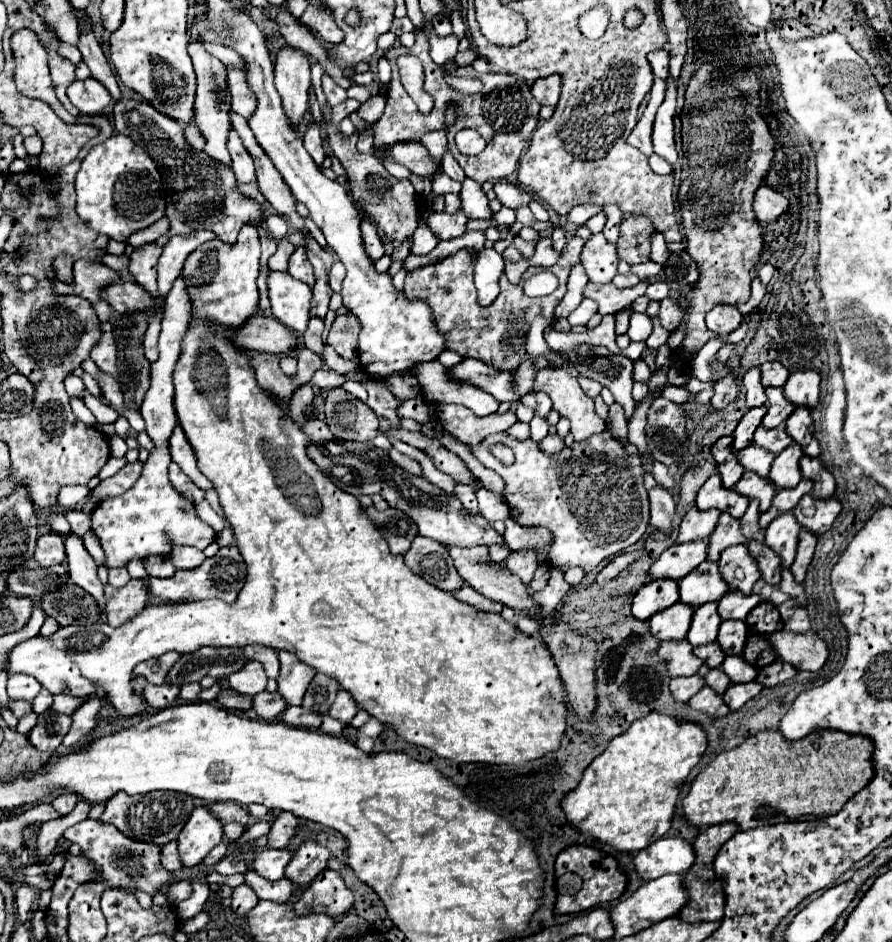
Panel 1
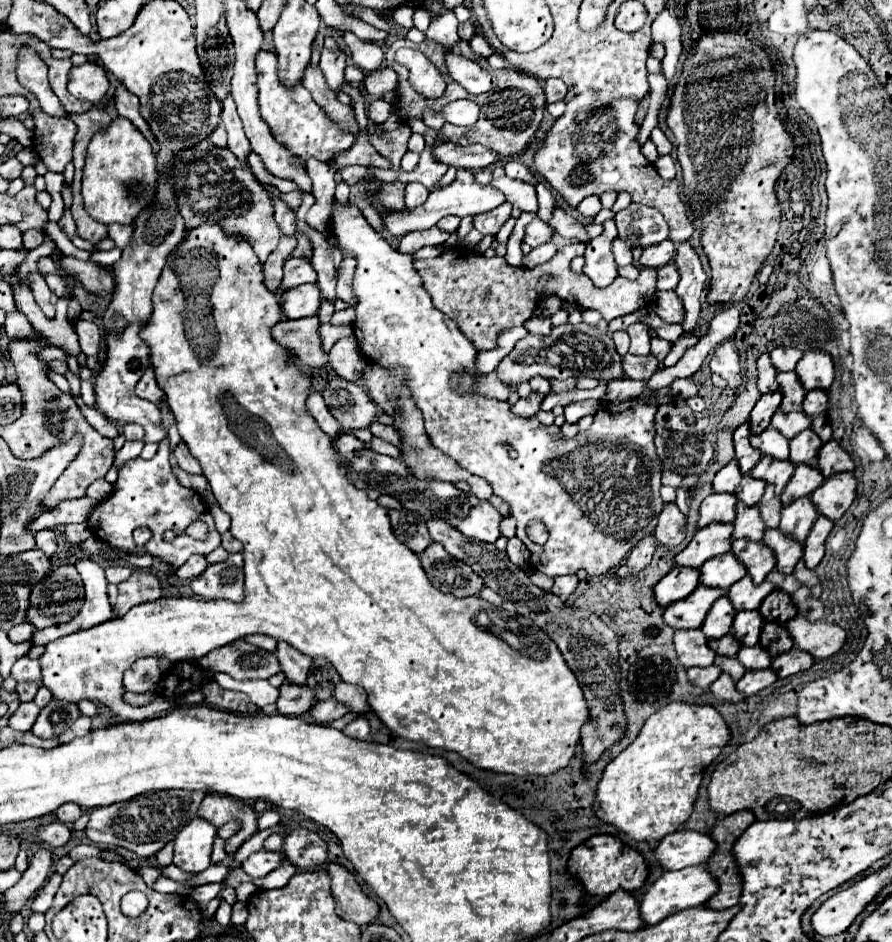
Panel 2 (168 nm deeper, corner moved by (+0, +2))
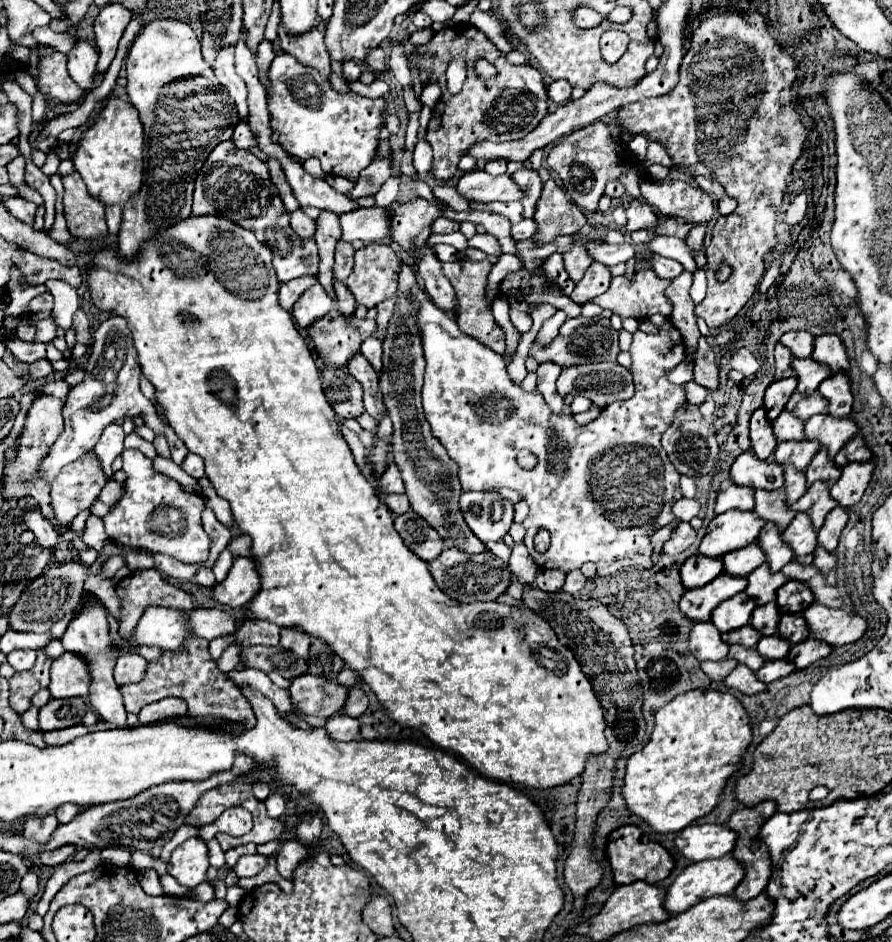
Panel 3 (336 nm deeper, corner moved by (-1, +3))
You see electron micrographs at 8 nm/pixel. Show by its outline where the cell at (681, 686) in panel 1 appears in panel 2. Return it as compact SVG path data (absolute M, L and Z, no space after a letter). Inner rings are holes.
M710 665L710 667L692 667L692 669L688 669L688 679L690 679L694 685L702 687L702 689L708 689L720 675L722 675L722 673L720 673L720 667L716 667L716 665Z

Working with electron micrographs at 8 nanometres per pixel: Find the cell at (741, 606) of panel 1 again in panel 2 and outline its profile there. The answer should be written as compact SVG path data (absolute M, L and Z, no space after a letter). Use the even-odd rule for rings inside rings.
M746 575L728 589L728 599L734 603L736 611L758 609L762 605L762 601L766 599L766 595L770 595L770 591L774 591L774 589L776 589L774 583L764 581L760 585L754 585L752 579Z

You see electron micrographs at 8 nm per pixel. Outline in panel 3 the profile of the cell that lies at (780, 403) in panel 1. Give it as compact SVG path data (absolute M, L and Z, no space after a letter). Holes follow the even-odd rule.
M803 358L803 360L791 360L791 368L793 368L793 376L797 378L797 392L805 398L811 396L817 386L829 378L831 374L825 370L825 366L815 364L811 358Z

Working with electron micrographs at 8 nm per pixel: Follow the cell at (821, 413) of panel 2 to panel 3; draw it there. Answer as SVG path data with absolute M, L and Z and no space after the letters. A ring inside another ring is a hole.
M835 374L821 382L817 392L829 402L829 416L833 418L845 418L851 412L853 396L849 390L849 378L847 374Z

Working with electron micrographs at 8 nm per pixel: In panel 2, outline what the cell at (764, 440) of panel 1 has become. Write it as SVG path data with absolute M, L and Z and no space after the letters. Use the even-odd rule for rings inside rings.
M776 411L774 417L772 417L772 425L778 429L778 431L784 431L784 435L788 439L796 437L800 431L808 429L810 427L810 419L808 415L804 415L802 411L790 411L790 413L784 413L784 411Z

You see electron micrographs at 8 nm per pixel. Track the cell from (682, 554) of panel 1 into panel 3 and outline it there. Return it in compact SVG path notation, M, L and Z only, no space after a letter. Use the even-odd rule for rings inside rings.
M729 510L725 514L719 514L709 522L707 532L699 544L699 554L721 558L731 550L739 550L755 542L763 524L765 522L761 522L761 518L757 518L753 512Z

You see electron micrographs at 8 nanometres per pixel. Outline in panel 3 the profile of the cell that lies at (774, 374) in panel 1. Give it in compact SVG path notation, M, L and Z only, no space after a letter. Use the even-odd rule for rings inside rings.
M787 332L781 336L781 344L791 350L793 358L809 358L815 338L809 332Z

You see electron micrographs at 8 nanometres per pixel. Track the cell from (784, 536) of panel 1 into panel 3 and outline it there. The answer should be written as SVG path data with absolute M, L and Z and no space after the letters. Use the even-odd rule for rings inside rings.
M815 482L793 506L789 506L789 510L805 512L811 518L813 528L819 530L823 526L823 520L825 520L827 512L833 510L835 506L837 504L829 496L829 486L825 482Z

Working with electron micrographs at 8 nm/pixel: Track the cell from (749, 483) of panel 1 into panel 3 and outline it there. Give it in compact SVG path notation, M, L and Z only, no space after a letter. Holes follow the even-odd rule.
M781 442L773 452L773 460L779 466L793 464L797 470L805 470L817 450L817 442Z

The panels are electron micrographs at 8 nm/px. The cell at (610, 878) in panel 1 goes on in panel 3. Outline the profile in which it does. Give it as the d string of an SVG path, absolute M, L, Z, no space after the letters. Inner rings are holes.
M621 826L621 828L613 830L607 838L607 844L605 844L605 856L611 864L615 884L633 884L637 880L657 884L663 878L667 878L673 868L671 854L661 844L643 836L643 832L635 826Z

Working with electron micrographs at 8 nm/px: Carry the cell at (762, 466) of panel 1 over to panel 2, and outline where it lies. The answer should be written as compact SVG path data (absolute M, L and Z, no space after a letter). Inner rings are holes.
M768 425L760 435L752 435L752 445L758 447L764 455L772 455L776 459L786 459L790 455L790 441L772 425Z

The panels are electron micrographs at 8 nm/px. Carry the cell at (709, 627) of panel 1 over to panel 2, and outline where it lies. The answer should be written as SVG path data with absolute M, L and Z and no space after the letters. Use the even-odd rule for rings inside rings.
M722 597L712 605L712 609L706 615L704 625L700 627L708 639L720 639L720 635L730 633L732 619L736 617L736 609L732 607L732 601Z

